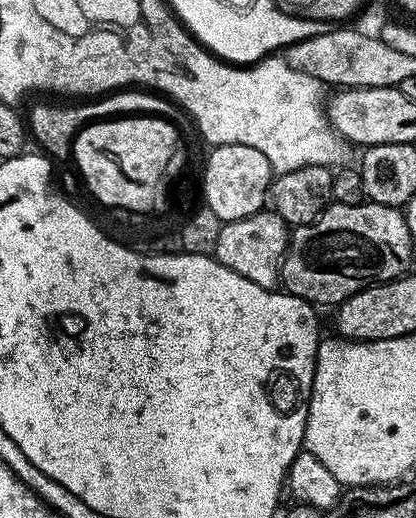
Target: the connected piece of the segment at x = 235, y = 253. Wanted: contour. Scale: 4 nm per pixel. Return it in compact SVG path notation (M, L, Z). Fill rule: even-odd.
M275 212L252 214L243 220L226 222L217 234L215 257L231 272L250 278L255 284L266 288L278 285L281 260L289 248L290 227Z

